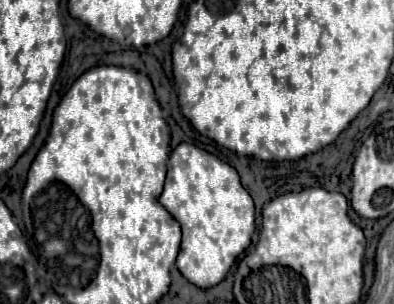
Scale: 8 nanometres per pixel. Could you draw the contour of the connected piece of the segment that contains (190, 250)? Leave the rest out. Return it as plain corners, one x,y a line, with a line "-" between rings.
183,142
167,160
167,180
159,202
183,230
183,242
177,256
179,272
197,288
213,288
223,282
239,254
251,244
255,232
255,206
241,186
235,168
205,150

